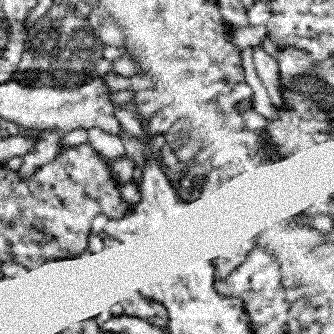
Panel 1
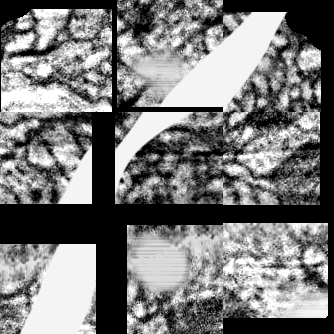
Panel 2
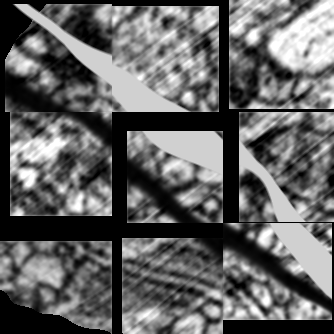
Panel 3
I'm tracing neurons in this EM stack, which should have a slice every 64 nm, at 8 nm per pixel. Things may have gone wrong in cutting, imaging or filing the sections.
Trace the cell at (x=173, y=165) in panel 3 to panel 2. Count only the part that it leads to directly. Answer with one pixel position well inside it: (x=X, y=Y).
(x=182, y=188)

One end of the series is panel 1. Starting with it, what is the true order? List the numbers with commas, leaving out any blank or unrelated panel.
1, 2, 3

